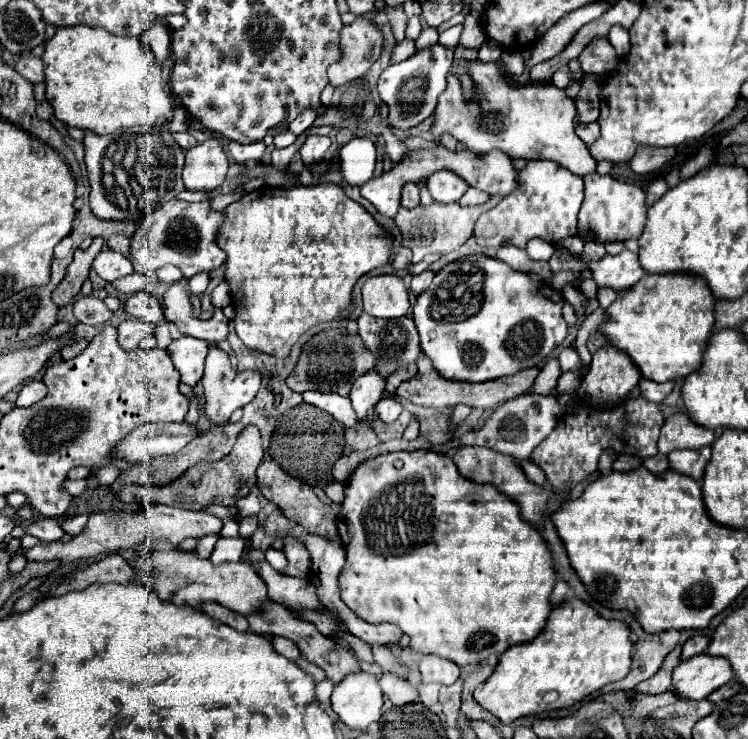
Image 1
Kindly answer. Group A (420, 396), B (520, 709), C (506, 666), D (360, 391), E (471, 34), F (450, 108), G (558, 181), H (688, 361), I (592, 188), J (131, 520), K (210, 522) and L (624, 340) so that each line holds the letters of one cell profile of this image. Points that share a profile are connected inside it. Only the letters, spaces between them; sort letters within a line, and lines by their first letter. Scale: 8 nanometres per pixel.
A
B C
D
E
F
G
H L
I
J K

